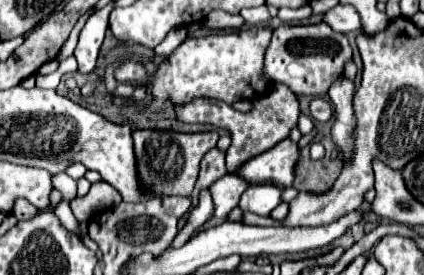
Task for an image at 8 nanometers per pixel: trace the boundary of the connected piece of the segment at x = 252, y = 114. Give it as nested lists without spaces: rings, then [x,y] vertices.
[[[274,83],[272,89],[268,91],[268,95],[254,99],[252,109],[248,113],[240,113],[224,101],[206,99],[206,97],[196,97],[196,101],[188,101],[188,105],[174,105],[172,109],[176,113],[176,119],[180,119],[180,121],[210,123],[210,125],[230,131],[230,135],[234,139],[234,147],[230,147],[226,151],[228,173],[236,173],[236,169],[240,169],[240,165],[244,165],[244,161],[250,161],[252,157],[272,149],[280,139],[284,139],[290,133],[290,129],[296,125],[298,113],[300,113],[296,95],[286,85],[280,85],[280,83]]]

